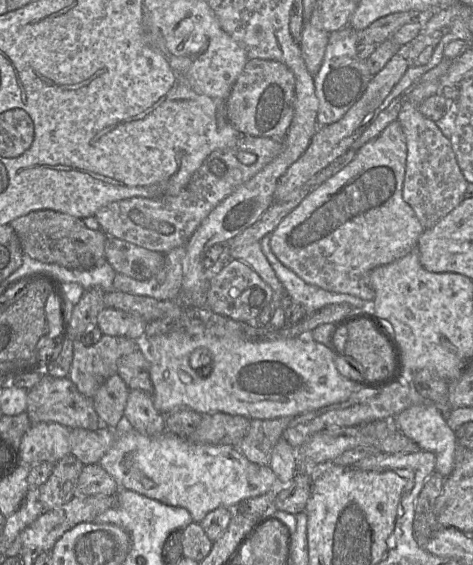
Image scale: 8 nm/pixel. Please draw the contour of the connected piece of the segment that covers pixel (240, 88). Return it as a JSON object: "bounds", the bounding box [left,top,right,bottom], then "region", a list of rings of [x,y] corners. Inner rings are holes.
{"bounds":[226,59,295,140],"region":[[[252,59],[235,82],[226,104],[228,121],[241,135],[283,140],[294,115],[295,77],[288,67],[273,60]]]}

